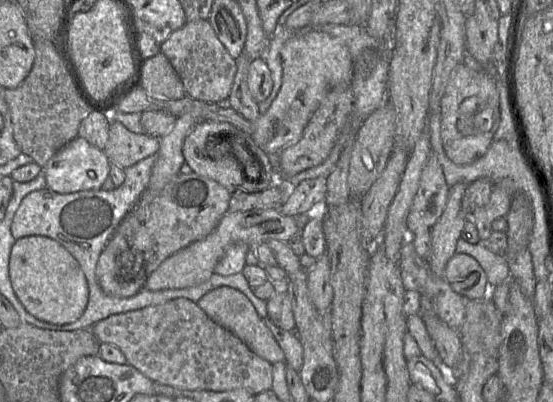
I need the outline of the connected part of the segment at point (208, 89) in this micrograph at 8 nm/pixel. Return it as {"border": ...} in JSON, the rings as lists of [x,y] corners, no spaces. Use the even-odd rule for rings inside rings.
{"border":[[[208,20],[188,21],[160,45],[180,77],[187,96],[205,102],[225,102],[237,73],[237,61],[216,36]]]}

